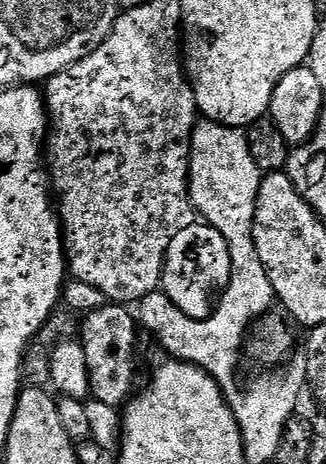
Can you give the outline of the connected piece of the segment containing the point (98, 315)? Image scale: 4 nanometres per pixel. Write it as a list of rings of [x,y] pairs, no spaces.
[[[108,302],[94,312],[84,313],[80,321],[79,342],[83,346],[83,355],[87,358],[92,399],[107,402],[107,406],[120,409],[134,395],[133,379],[137,376],[137,332],[139,333],[139,321],[126,305]]]

